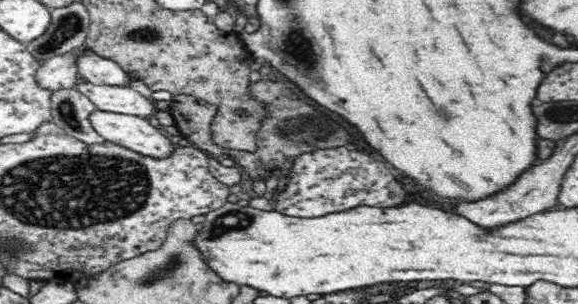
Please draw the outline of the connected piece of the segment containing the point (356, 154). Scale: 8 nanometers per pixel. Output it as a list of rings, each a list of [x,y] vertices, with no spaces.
[[[345,146],[305,152],[293,160],[284,186],[277,191],[274,210],[286,216],[316,218],[370,204],[394,208],[406,200],[406,190],[396,181],[380,155]]]

